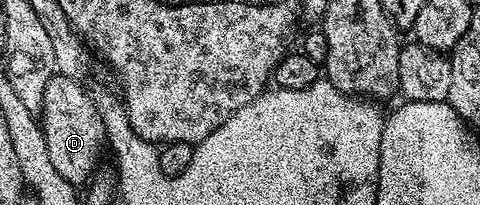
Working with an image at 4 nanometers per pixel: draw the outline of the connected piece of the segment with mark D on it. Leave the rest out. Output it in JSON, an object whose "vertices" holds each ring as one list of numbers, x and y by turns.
{"vertices":[[56,73,50,84,46,84,46,92,42,96,44,107,38,115,40,127,46,136,46,152,50,155,58,176,77,188,83,187,97,173,100,153,106,150,104,121,91,93,84,88,73,78]]}

